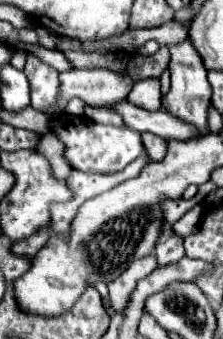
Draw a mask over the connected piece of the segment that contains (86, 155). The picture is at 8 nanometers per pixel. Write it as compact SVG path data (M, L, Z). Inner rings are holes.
M58 115L50 123L52 133L64 143L64 159L66 163L82 173L104 173L112 175L122 171L128 163L132 163L142 151L142 139L140 133L128 127L110 127L110 125L100 125L94 123L88 117L74 117L74 115Z

